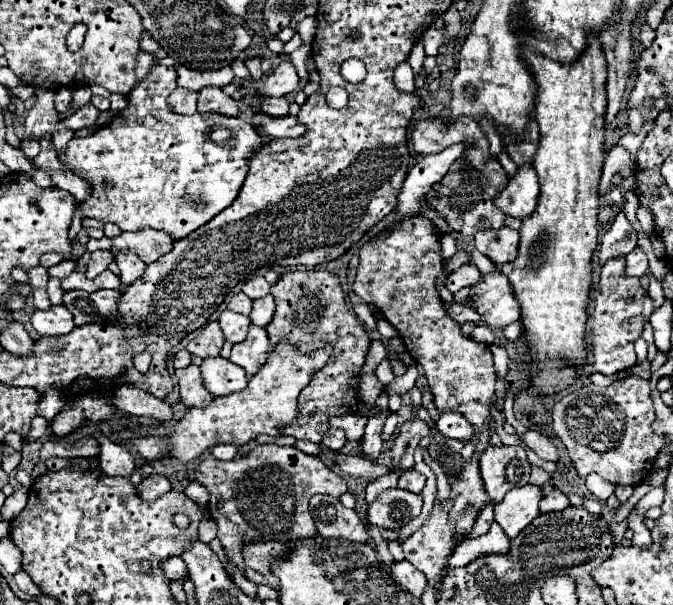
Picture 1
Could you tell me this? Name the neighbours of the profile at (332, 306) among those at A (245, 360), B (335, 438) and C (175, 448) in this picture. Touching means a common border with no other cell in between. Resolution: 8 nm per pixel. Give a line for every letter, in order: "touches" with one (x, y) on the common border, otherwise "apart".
A: touches (268, 338)
B: touches (324, 433)
C: touches (310, 376)

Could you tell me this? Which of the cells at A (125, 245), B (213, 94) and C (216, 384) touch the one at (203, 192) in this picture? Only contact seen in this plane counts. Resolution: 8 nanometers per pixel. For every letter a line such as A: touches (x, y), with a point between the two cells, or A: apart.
A: touches (154, 229)
B: touches (218, 113)
C: apart

